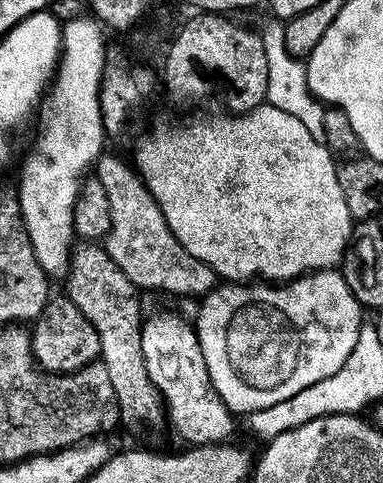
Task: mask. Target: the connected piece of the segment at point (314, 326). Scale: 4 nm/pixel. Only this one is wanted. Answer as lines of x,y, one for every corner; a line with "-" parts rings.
336,269
315,270
301,275
300,278
292,279
280,284
266,284
261,280
250,282
225,282
218,284
200,299
195,310
195,329
197,331
197,343
203,352
203,360
209,373
209,383
213,390
223,400
223,404
234,415
247,416
252,410
266,410
271,404
279,404
283,400
291,400
295,392
303,392
311,384
319,384
319,380
327,380
343,366
347,356
351,354
351,348
355,348
355,340
359,338
359,332
363,325
361,319
363,307
361,301
351,292
351,288
345,282
345,277

